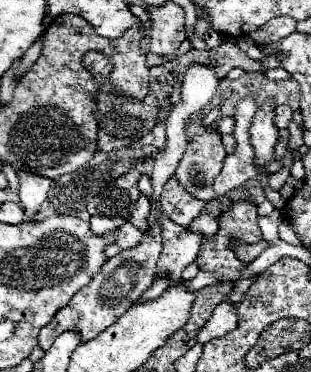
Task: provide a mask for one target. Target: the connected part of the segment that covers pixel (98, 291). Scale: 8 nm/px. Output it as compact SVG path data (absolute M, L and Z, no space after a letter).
M154 210L150 212L148 222L150 222L150 230L148 230L148 234L144 234L142 244L136 246L136 248L124 250L118 256L110 258L104 264L102 272L96 274L88 286L84 286L80 292L76 292L76 296L70 300L70 304L60 308L56 312L56 316L52 318L52 322L46 324L40 330L38 346L44 352L66 330L80 332L80 342L82 344L92 340L94 336L104 332L110 324L114 324L152 286L152 282L156 278L156 262L158 262L158 256L160 256L160 226L156 222L156 212Z

